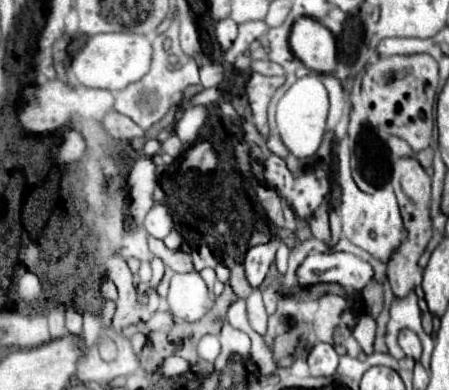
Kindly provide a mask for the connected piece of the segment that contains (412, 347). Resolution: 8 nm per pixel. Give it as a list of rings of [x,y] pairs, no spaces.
[[[402,330],[402,332],[400,332],[400,338],[398,338],[398,344],[400,344],[400,348],[406,352],[406,356],[410,356],[410,358],[414,358],[414,360],[420,360],[422,346],[420,346],[418,336],[412,334],[412,330]]]

